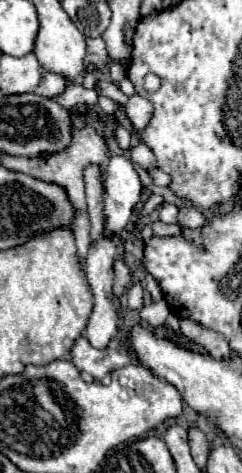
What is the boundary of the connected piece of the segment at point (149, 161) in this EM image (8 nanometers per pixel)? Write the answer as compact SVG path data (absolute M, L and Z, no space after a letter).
M141 143L141 145L137 145L137 147L131 149L131 161L137 163L139 167L143 167L145 171L157 167L157 163L155 163L155 155L153 155L153 151L151 151L145 143Z

